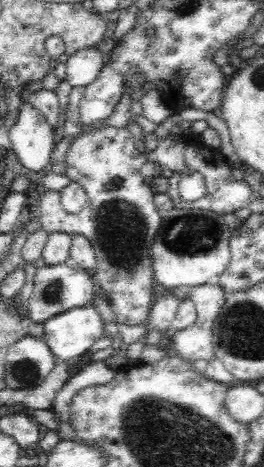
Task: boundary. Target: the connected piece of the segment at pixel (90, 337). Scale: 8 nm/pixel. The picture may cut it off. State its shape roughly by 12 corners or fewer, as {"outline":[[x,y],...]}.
{"outline":[[89,305],[43,323],[60,361],[81,356],[102,336]]}

